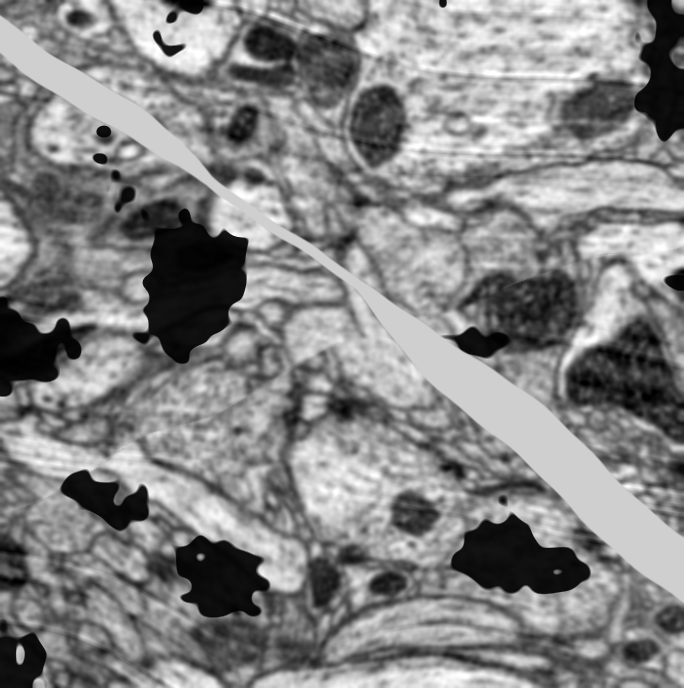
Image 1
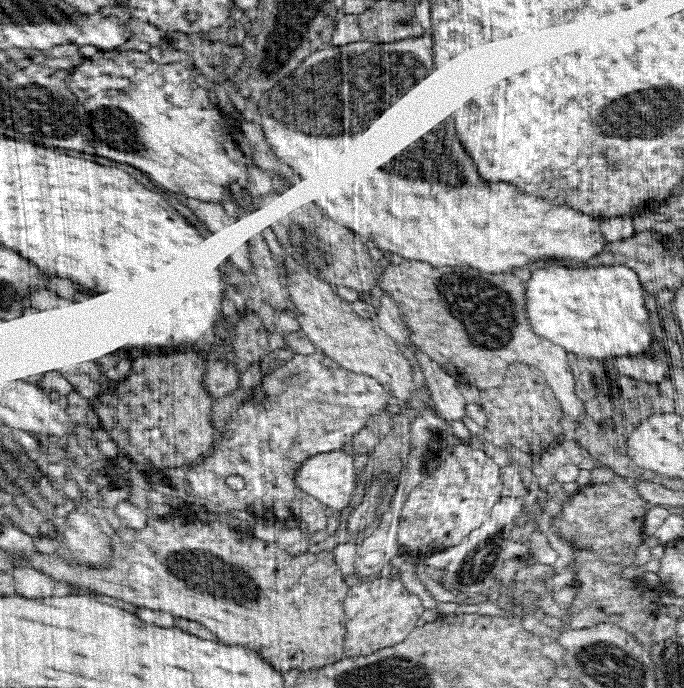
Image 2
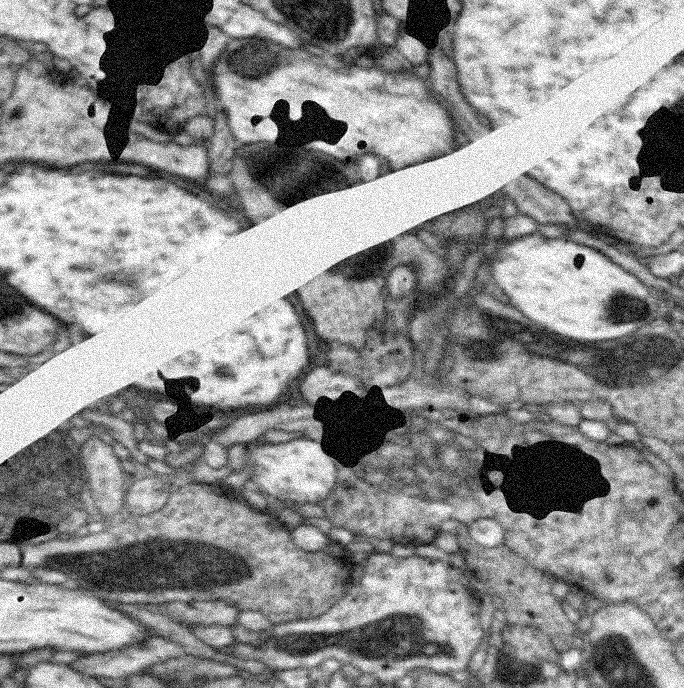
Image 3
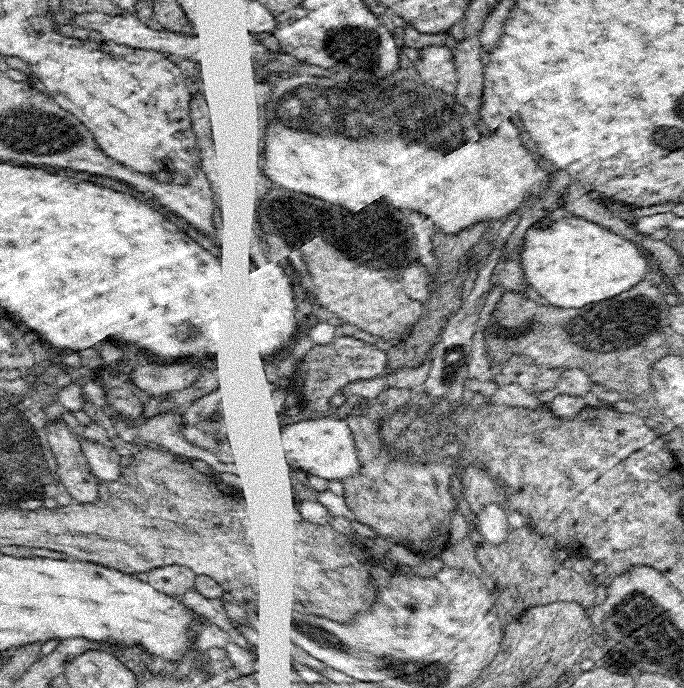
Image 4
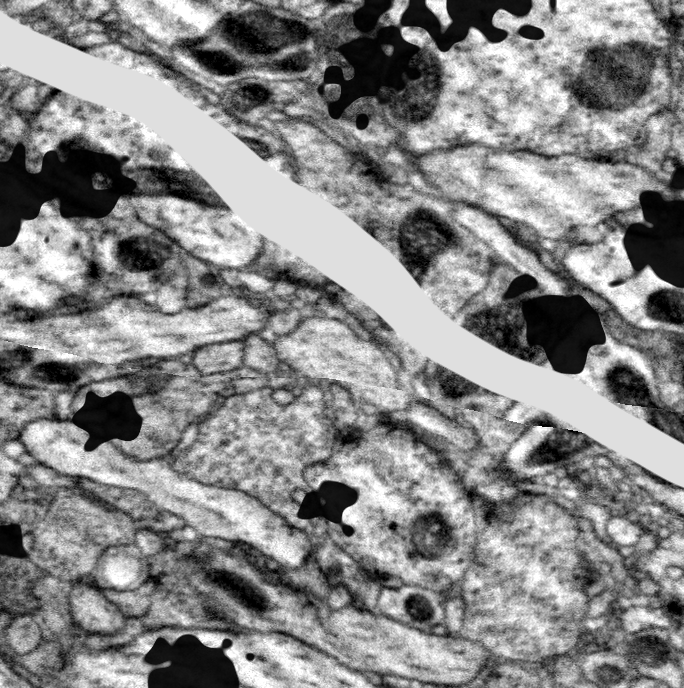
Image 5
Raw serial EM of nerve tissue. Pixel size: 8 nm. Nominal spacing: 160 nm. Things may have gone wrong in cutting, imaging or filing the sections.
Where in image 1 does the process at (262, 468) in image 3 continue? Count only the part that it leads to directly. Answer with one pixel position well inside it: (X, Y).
(366, 484)

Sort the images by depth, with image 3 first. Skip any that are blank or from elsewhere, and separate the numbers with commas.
3, 4, 2, 5, 1

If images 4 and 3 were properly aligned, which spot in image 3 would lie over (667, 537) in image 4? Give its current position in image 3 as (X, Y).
(653, 584)

